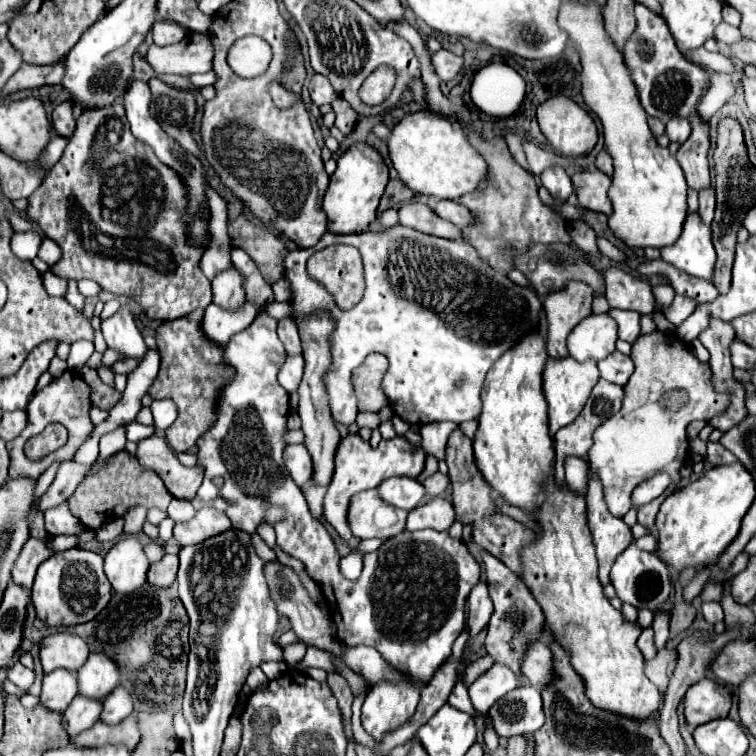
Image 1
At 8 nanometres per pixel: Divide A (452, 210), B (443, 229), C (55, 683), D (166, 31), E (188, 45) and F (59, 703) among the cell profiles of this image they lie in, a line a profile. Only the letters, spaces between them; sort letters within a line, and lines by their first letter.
A
B
C F
D
E

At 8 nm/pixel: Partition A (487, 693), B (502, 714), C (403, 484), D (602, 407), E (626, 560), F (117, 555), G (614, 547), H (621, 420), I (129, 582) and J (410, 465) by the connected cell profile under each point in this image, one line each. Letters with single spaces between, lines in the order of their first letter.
A
B
C
D
E
F I
G
H
J

